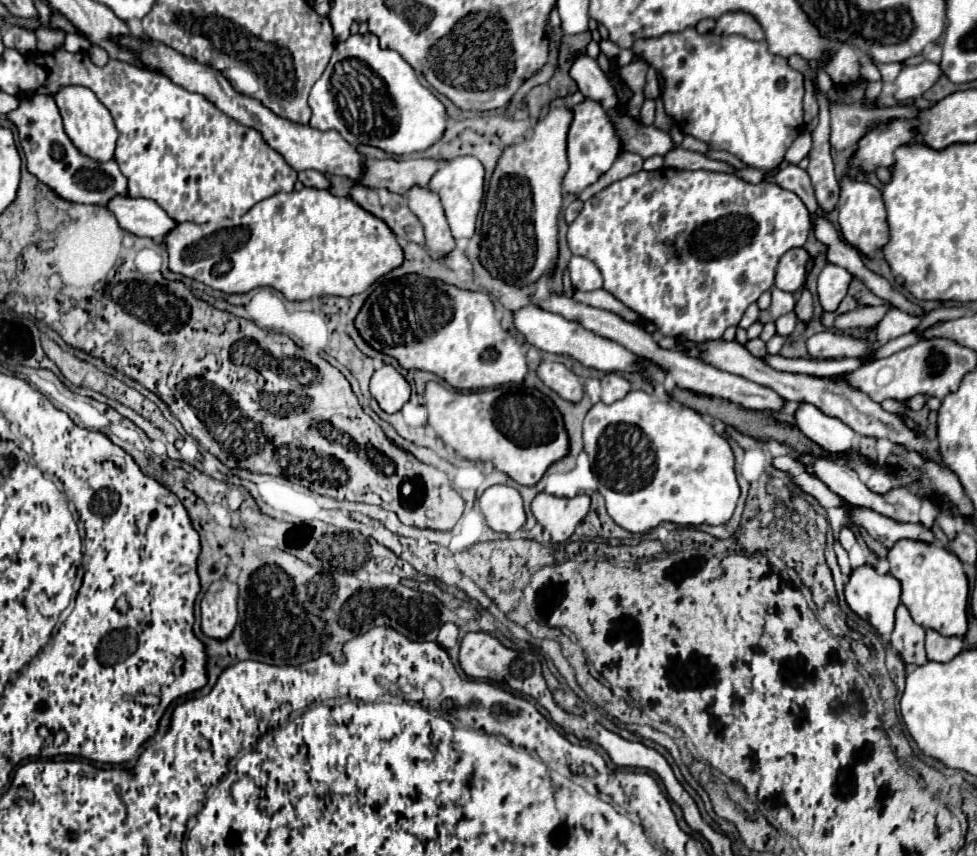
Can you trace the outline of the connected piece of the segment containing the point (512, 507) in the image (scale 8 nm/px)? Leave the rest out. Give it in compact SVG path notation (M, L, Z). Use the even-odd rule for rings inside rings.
M491 486L479 498L487 524L495 532L513 534L525 524L525 510L519 492L511 486Z

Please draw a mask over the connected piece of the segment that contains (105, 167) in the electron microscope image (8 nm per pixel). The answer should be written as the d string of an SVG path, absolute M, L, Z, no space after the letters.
M27 96L19 102L15 112L5 114L5 118L17 126L19 142L27 158L27 170L47 184L55 196L69 202L99 206L105 206L115 194L127 196L127 178L121 174L115 160L99 164L73 146L63 130L63 118L51 96Z

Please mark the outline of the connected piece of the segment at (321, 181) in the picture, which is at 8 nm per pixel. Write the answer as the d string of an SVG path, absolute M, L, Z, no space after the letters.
M303 170L303 172L299 172L299 180L305 186L317 188L317 190L329 190L331 188L329 178L325 174L321 174L321 172L315 172L315 170Z

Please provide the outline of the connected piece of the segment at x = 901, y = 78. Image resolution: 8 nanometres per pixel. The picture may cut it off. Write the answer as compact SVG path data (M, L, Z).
M921 62L917 66L905 66L899 76L895 78L895 98L907 100L907 98L919 98L923 92L927 92L937 78L941 76L941 68L933 62Z

